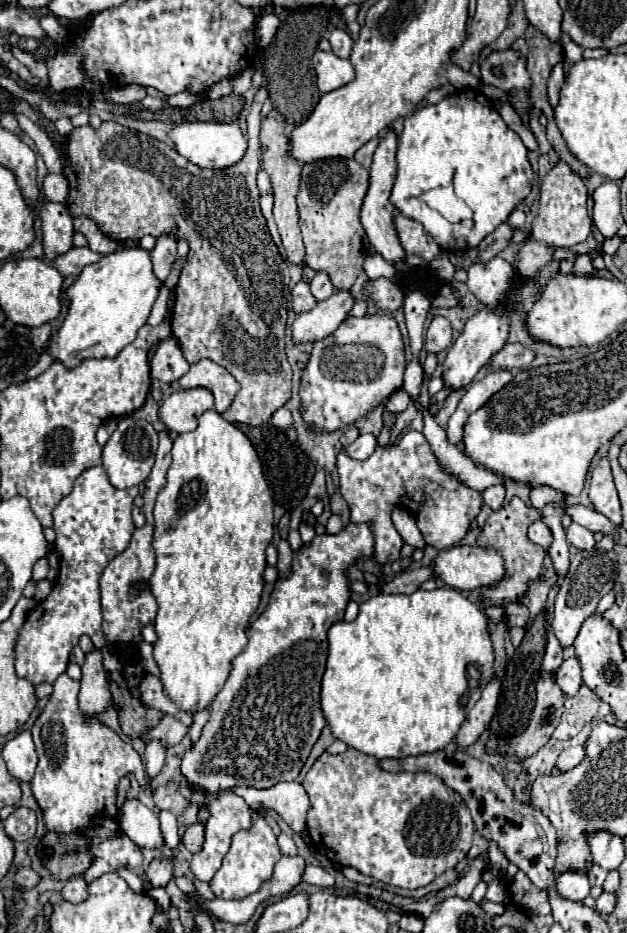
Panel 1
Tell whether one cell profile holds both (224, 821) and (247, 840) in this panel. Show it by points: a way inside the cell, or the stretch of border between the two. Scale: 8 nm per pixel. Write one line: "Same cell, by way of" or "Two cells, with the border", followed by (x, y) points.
Two cells, with the border (208, 882), (211, 882), (219, 867), (221, 867), (223, 857), (225, 857), (230, 849), (233, 835), (239, 831), (251, 829), (253, 824), (252, 810)

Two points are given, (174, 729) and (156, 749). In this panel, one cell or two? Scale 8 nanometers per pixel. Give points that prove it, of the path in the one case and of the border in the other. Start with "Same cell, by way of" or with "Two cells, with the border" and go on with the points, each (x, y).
Two cells, with the border (146, 745), (147, 743), (149, 743), (149, 741), (151, 741), (151, 739), (161, 739), (161, 741), (165, 743), (165, 747), (168, 748)

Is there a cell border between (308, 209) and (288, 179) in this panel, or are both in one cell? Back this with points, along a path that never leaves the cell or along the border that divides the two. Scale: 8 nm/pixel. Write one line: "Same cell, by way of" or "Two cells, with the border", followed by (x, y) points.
Two cells, with the border (302, 164), (300, 187), (298, 190), (296, 202), (300, 217), (299, 225), (301, 228), (301, 235), (303, 238), (304, 248), (306, 251), (304, 263)

